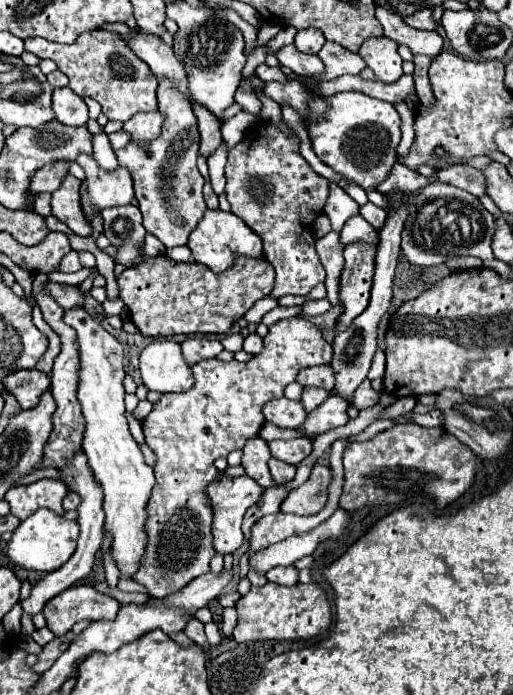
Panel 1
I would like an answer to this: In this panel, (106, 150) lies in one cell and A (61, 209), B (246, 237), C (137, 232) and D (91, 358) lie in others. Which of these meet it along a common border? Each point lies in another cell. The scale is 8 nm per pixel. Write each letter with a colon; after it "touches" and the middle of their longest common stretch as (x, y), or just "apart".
A: apart
B: apart
C: apart
D: apart

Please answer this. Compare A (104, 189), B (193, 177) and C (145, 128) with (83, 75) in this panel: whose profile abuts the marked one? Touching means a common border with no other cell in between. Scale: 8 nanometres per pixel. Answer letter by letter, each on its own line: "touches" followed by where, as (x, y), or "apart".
A: apart
B: touches (156, 95)
C: touches (140, 112)

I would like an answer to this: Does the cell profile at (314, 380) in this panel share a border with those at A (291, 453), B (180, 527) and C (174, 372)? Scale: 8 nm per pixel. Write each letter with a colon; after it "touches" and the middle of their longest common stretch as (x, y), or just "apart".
A: apart
B: touches (310, 366)
C: apart

